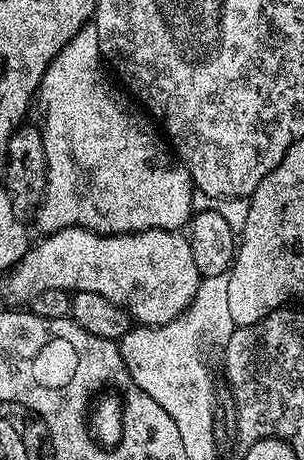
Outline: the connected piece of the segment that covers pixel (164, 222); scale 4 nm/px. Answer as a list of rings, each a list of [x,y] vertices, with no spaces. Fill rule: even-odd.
[[[86,24],[83,28],[79,28],[79,32],[75,32],[75,36],[71,36],[71,40],[67,40],[67,44],[63,44],[63,48],[51,60],[47,72],[43,72],[39,91],[39,106],[41,102],[42,108],[45,109],[45,123],[40,123],[39,129],[43,136],[43,148],[47,156],[47,184],[45,185],[45,194],[41,198],[41,204],[35,211],[37,226],[42,230],[40,232],[42,235],[48,236],[72,226],[78,226],[83,230],[93,230],[97,234],[142,234],[145,230],[180,231],[194,213],[193,195],[195,187],[187,168],[167,149],[158,127],[122,93],[119,86],[119,91],[117,91],[116,85],[118,86],[118,83],[111,77],[110,71],[101,57],[99,32],[92,24]]]

